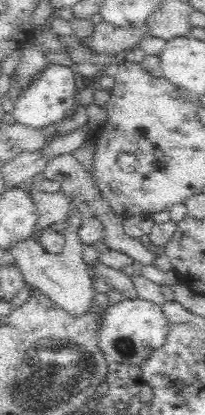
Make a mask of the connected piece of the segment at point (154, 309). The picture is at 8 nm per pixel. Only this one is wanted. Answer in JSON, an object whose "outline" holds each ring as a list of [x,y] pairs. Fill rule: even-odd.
{"outline":[[[126,297],[108,306],[101,318],[97,341],[108,363],[142,364],[154,348],[160,348],[164,344],[168,332],[168,321],[162,313],[162,307],[140,297]]]}

